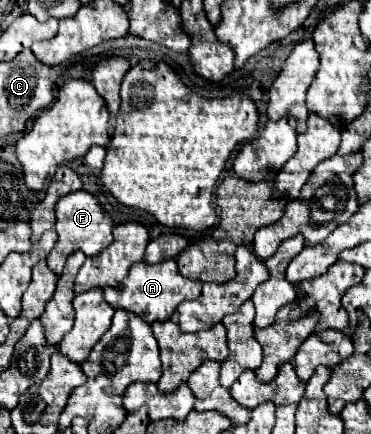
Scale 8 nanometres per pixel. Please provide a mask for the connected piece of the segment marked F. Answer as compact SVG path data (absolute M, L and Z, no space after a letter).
M75 191L75 193L59 199L59 203L55 207L55 215L57 215L55 231L57 231L59 239L47 257L47 265L57 275L61 275L61 269L73 251L81 249L87 257L91 257L91 255L97 255L99 251L103 251L113 239L113 233L111 233L113 219L105 213L105 209L97 201L97 197L91 195L89 191Z

